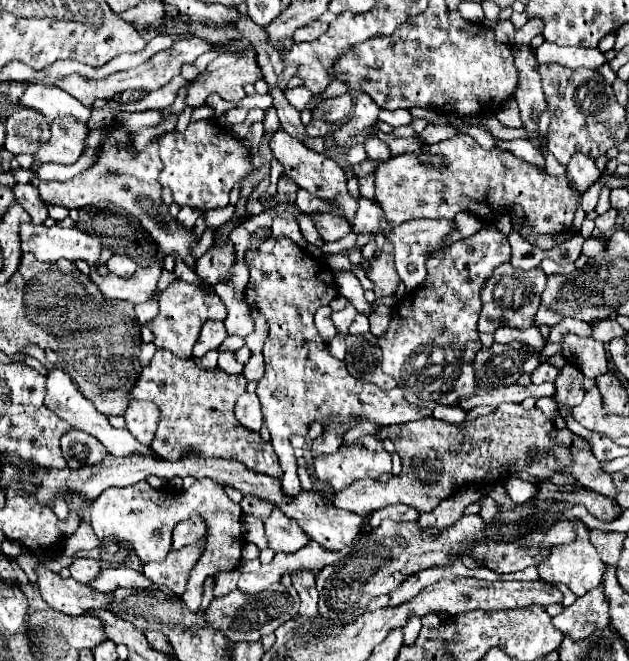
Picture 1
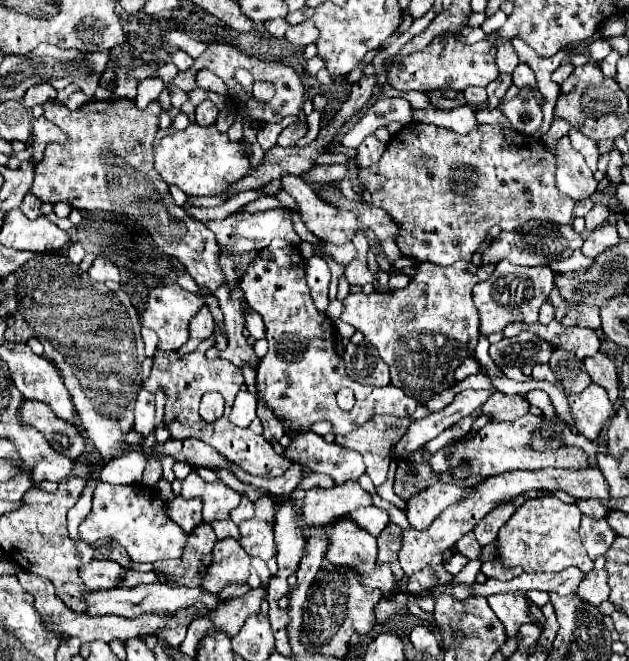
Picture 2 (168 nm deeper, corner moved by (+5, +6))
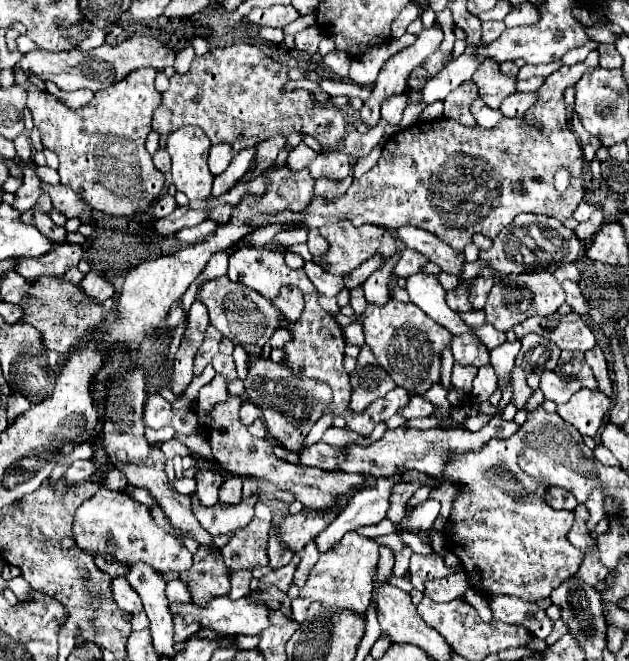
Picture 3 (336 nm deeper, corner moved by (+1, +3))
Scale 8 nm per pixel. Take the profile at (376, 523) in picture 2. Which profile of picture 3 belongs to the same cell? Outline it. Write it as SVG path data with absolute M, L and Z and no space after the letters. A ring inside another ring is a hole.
M356 530L346 532L342 536L342 540L330 552L326 552L326 556L320 556L316 566L310 570L308 582L304 584L304 588L300 588L298 598L292 600L294 618L298 622L304 622L308 606L312 602L322 602L324 608L332 610L332 612L340 610L340 608L364 612L372 600L370 580L372 580L372 574L374 574L374 568L378 562L378 548L380 548L380 544L374 538L362 536Z

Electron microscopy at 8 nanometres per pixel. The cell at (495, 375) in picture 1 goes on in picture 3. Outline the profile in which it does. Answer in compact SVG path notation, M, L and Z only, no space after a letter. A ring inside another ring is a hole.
M526 334L520 342L522 348L516 356L516 366L520 366L526 374L542 374L544 370L556 368L560 348L554 342L544 340L538 334Z

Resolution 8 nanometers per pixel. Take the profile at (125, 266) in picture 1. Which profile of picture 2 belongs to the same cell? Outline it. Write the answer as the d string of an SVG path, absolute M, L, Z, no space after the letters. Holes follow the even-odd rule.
M96 257L92 267L90 267L90 271L88 271L88 275L94 281L116 281L116 283L120 281L118 267L110 259L106 259L106 257Z

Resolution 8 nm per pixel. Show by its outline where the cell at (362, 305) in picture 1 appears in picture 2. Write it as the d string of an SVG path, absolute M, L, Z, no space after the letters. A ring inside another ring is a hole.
M458 261L458 263L450 265L450 267L440 267L440 265L434 265L434 263L422 263L422 265L418 265L418 275L412 279L412 283L410 283L406 289L388 291L388 293L384 293L384 295L380 295L380 293L370 293L370 295L366 295L366 293L350 293L350 295L342 301L342 303L344 303L344 309L342 309L340 321L350 323L356 331L364 333L364 337L374 343L374 347L378 349L378 353L382 355L382 359L388 363L392 383L394 383L396 387L400 387L408 397L414 397L416 401L422 403L422 401L428 401L434 393L440 393L440 391L452 387L452 383L454 383L454 369L456 369L466 357L470 357L470 355L468 355L468 347L470 347L470 349L476 347L476 343L478 343L478 333L480 333L480 331L478 331L478 309L476 309L476 305L474 305L474 301L472 301L472 289L474 289L476 283L486 281L486 279L490 277L490 273L494 273L494 265L478 265L478 267L476 267L476 265L468 263L468 261Z

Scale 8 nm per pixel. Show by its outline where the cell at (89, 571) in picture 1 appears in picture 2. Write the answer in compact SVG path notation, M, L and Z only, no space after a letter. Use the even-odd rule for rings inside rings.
M92 559L90 563L84 563L82 569L78 569L78 575L82 577L84 585L90 591L102 591L102 589L114 589L120 585L124 577L124 567L114 561L98 561Z

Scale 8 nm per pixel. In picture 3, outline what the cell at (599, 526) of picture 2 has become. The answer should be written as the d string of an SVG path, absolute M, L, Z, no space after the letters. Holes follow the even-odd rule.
M578 504L576 510L574 510L574 514L576 514L574 526L572 526L572 530L568 532L570 542L572 542L574 546L578 546L582 552L592 552L592 550L594 550L594 538L592 538L592 534L590 534L588 528L586 528L586 520L588 520L588 510L586 510L586 506Z

